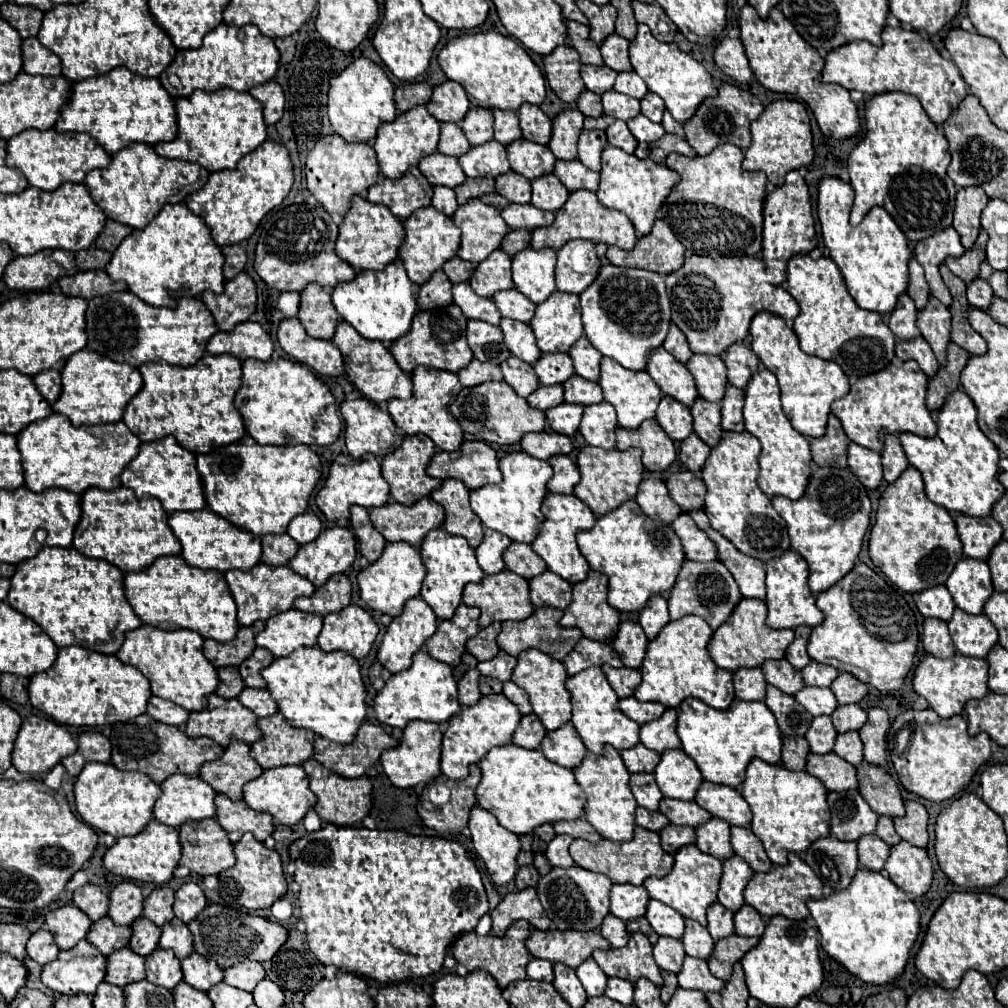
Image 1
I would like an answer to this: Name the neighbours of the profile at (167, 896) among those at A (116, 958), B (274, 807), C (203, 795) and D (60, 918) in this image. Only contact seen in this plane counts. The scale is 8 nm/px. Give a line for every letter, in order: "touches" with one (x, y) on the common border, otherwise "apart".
A: apart
B: apart
C: apart
D: apart

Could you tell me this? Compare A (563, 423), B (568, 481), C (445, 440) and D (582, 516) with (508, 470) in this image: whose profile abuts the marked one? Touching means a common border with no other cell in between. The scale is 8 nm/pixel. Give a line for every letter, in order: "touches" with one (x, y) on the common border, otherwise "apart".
A: apart
B: touches (551, 476)
C: apart
D: touches (543, 517)

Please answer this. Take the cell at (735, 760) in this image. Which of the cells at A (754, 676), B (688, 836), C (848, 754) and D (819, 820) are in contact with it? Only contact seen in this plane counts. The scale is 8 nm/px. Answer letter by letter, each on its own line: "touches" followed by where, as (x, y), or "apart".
A: touches (749, 700)
B: apart
C: apart
D: touches (750, 761)

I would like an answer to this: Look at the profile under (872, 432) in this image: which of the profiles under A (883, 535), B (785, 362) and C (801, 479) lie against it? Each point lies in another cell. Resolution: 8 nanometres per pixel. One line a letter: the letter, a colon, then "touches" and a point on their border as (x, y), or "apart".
A: apart
B: touches (839, 397)
C: apart

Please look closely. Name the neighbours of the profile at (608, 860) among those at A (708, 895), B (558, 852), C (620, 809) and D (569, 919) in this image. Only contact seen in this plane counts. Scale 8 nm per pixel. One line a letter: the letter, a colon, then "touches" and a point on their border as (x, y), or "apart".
A: touches (661, 876)
B: touches (570, 853)
C: touches (620, 841)
D: touches (596, 872)

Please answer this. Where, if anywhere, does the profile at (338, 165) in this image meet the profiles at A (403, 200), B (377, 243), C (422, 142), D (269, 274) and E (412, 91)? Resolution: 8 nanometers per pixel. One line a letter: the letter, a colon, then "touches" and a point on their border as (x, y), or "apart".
A: touches (372, 185)
B: touches (350, 202)
C: touches (376, 158)
D: touches (324, 208)
E: apart

